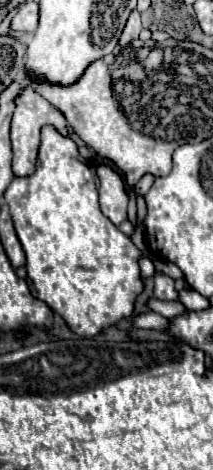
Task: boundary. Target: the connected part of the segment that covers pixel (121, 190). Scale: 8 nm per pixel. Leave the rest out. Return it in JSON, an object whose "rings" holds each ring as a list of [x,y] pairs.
{"rings":[[[110,166],[96,168],[100,178],[100,210],[112,222],[120,224],[128,218],[128,190],[124,178]]]}

